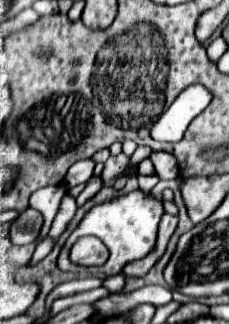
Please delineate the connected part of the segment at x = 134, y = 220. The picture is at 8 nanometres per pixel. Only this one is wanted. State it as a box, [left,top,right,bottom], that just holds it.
[58,189,164,275]

